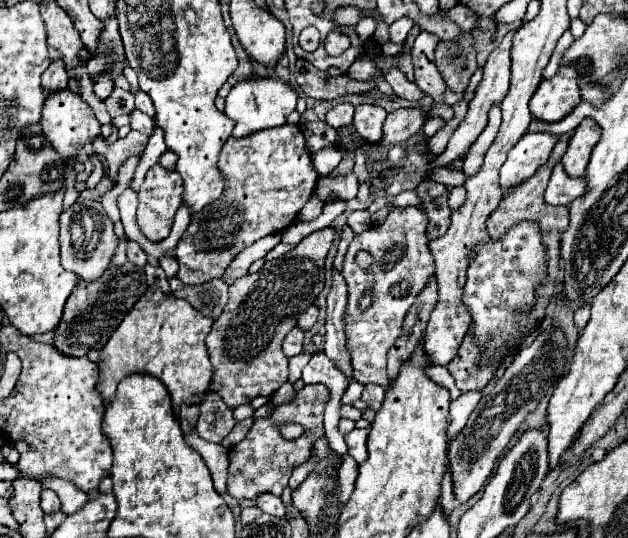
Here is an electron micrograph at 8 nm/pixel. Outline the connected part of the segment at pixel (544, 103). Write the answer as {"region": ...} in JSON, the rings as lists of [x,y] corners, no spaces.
{"region":[[[560,67],[558,73],[542,81],[530,99],[530,113],[538,121],[556,123],[564,119],[580,103],[576,67]]]}

